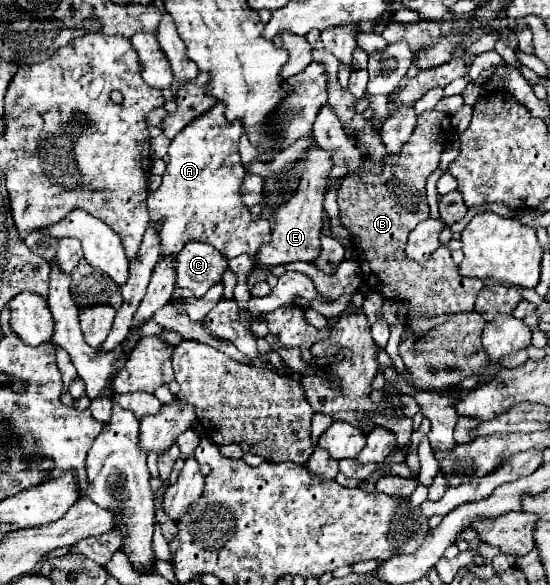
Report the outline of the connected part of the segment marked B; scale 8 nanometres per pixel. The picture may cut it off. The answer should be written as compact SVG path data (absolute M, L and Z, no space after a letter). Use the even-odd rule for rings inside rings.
M423 111L417 117L417 125L401 153L393 159L385 159L383 165L365 161L363 169L359 175L349 173L343 177L341 187L337 189L337 203L341 211L341 223L351 231L357 255L359 255L359 265L365 275L367 285L383 293L387 299L399 299L409 305L409 317L413 315L437 315L437 313L461 313L461 311L473 311L475 299L479 291L483 289L483 281L479 279L465 279L459 275L457 265L453 263L451 251L446 247L439 247L429 258L424 266L417 265L405 257L405 243L409 233L425 219L429 219L429 205L425 197L425 181L427 177L437 169L439 157L445 149L443 143L447 143L453 137L455 129L451 125L451 115L445 115L441 111Z

